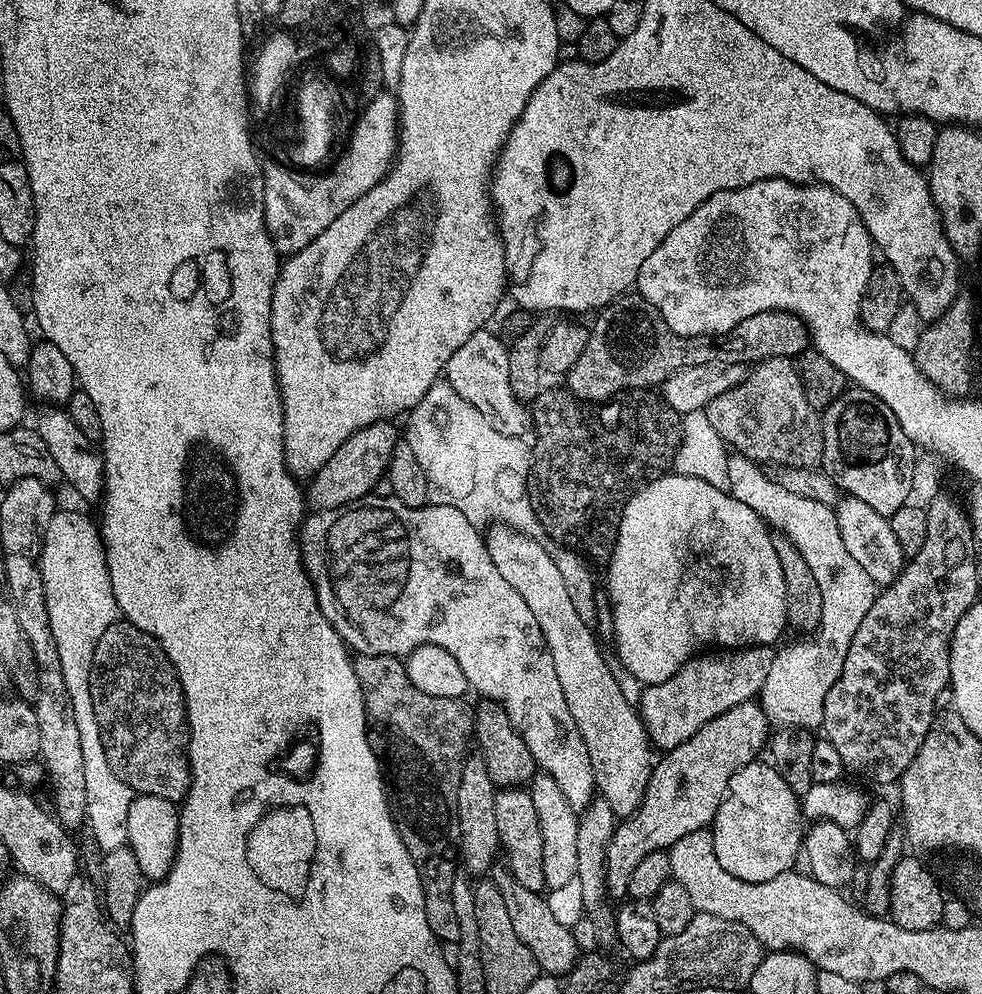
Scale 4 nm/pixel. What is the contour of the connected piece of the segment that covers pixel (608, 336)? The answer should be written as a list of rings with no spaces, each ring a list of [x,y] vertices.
[[[625,294],[612,301],[611,304],[599,309],[597,318],[590,324],[586,350],[578,362],[567,374],[566,388],[577,400],[581,402],[608,402],[611,396],[624,392],[627,388],[652,388],[663,385],[665,378],[672,373],[698,366],[699,364],[735,364],[741,359],[740,344],[748,352],[753,352],[756,358],[767,358],[770,356],[787,356],[789,358],[799,357],[810,344],[808,327],[804,325],[799,316],[792,312],[763,312],[746,318],[734,330],[736,340],[732,338],[713,338],[710,336],[679,336],[671,332],[664,325],[664,319],[657,314],[656,309],[639,294]]]

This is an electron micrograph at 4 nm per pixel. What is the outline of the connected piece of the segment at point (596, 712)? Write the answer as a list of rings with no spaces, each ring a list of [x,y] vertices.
[[[489,527],[486,539],[490,558],[494,558],[494,566],[498,566],[498,574],[502,574],[502,578],[518,590],[522,602],[530,606],[530,614],[534,614],[538,630],[542,630],[550,658],[554,658],[554,671],[558,673],[562,694],[566,694],[566,706],[570,706],[570,714],[574,714],[574,722],[586,742],[599,795],[610,802],[610,810],[614,810],[616,817],[633,816],[640,808],[654,767],[653,749],[639,711],[633,701],[622,694],[609,661],[604,661],[588,629],[589,621],[574,610],[566,582],[562,582],[562,574],[558,574],[558,566],[554,566],[552,561],[553,555],[532,537],[524,536],[513,528]]]

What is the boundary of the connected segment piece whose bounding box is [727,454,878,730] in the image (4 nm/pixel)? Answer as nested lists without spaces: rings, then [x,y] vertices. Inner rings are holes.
[[[739,454],[729,455],[727,461],[727,477],[729,478],[728,491],[738,502],[746,502],[750,510],[754,510],[760,519],[769,525],[775,526],[802,554],[806,560],[806,566],[814,570],[814,578],[818,578],[818,586],[822,590],[822,618],[820,627],[815,633],[816,644],[792,644],[789,648],[777,651],[772,658],[770,674],[766,674],[766,682],[762,686],[758,697],[758,703],[764,709],[769,721],[781,728],[807,728],[819,729],[823,722],[824,695],[834,686],[834,682],[840,677],[840,671],[846,658],[846,650],[850,650],[850,642],[862,626],[862,618],[866,618],[866,610],[875,602],[878,595],[877,585],[872,583],[866,570],[850,558],[850,550],[842,546],[842,534],[838,534],[838,522],[835,511],[829,505],[822,502],[814,502],[810,498],[802,498],[799,494],[790,494],[786,486],[782,486],[771,475],[766,474],[765,469],[757,461],[748,456]]]

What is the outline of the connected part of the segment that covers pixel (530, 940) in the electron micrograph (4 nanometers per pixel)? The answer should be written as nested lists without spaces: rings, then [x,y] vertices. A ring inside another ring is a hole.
[[[493,867],[490,879],[502,893],[502,898],[506,901],[506,910],[514,921],[514,930],[518,933],[518,938],[522,938],[522,943],[529,948],[530,954],[534,954],[534,962],[538,962],[541,973],[557,978],[567,976],[582,952],[582,948],[576,945],[576,940],[572,937],[573,929],[562,926],[554,919],[554,913],[541,893],[526,890],[526,886],[518,886],[516,879],[508,873],[507,867]]]

